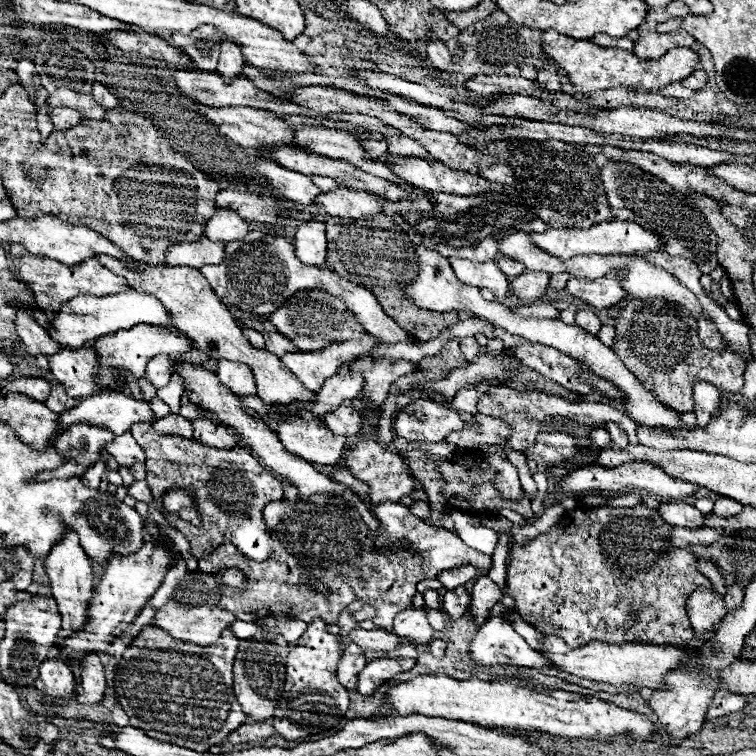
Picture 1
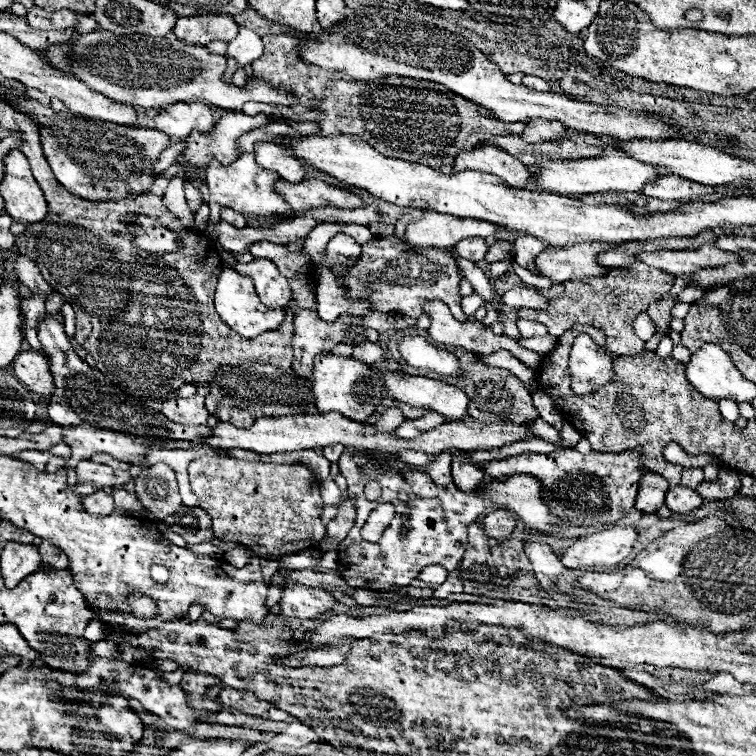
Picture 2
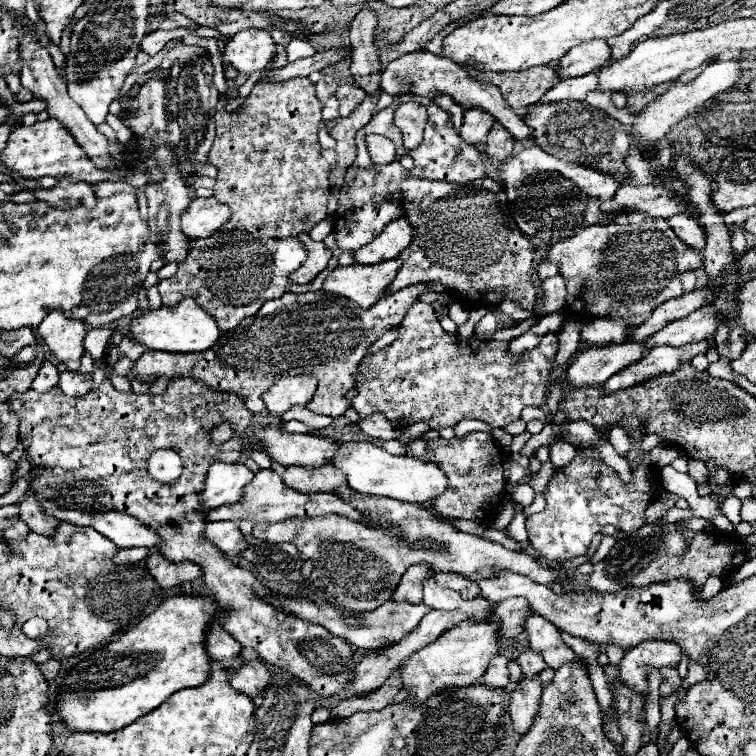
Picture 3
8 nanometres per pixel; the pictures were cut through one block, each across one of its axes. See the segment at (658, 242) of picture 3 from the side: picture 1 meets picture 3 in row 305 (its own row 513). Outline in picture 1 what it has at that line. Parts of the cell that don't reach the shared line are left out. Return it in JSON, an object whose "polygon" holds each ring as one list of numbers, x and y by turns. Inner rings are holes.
{"polygon":[[638,504,634,508,612,508,612,506,600,506,598,510,588,508,588,510,568,510,566,516,560,520,558,526,552,526,546,534,538,534,538,538,532,538,530,542,526,542,526,546,512,546,510,548,510,566,508,566,508,574,506,574,506,592,516,600,516,610,518,614,530,622,538,632,548,634,548,636,558,636,562,638,568,646,572,648,580,648,586,646,592,640,598,642,610,642,610,644,626,644,626,642,652,642,652,644,678,644,678,646,686,646,690,644,690,640,694,640,694,632,690,628,688,616,686,616,686,600,688,596,704,586,710,586,710,580,706,576,702,576,696,568,696,560,698,556,686,548,676,548,670,546,670,542,666,542,666,538,670,538,670,530,674,530,672,526,666,526,666,522,662,522,662,516,658,514,658,510,648,508,644,504],[632,614,638,614,638,620,632,620]]}

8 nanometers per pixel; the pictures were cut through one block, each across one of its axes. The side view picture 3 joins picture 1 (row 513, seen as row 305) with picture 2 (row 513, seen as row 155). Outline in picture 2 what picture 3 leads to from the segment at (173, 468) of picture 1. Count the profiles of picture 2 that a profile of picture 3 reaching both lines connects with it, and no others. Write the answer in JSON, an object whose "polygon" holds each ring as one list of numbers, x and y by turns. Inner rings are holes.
{"polygon":[[202,456,190,462,188,474,200,506,212,518,214,536,224,542,238,542,248,548,256,545,256,550,252,552,258,556,284,556,314,548,326,534,326,528,320,520,324,508,320,496,320,482,312,474,312,470,302,464,252,464,234,458]]}

